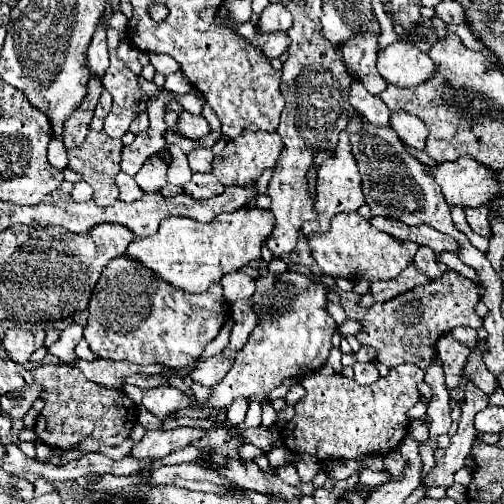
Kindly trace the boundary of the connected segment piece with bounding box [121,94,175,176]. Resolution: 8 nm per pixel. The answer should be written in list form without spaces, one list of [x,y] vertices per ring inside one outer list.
[[[157,96],[151,98],[147,102],[147,114],[149,114],[149,128],[145,134],[137,136],[135,142],[131,146],[123,148],[123,160],[121,160],[121,170],[129,176],[135,176],[139,172],[139,168],[145,164],[145,160],[149,156],[153,156],[155,152],[163,150],[165,144],[165,132],[167,126],[163,122],[163,114],[165,114],[165,104],[169,100],[175,100],[173,96]]]

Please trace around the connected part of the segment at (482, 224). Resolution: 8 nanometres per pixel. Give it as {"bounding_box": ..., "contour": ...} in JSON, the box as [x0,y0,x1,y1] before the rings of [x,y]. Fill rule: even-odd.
{"bounding_box":[463,206,491,238],"contour":[[[477,206],[477,208],[463,208],[465,210],[465,216],[467,216],[467,222],[469,226],[485,236],[485,238],[491,238],[491,226],[489,226],[489,218],[487,218],[487,206]]]}

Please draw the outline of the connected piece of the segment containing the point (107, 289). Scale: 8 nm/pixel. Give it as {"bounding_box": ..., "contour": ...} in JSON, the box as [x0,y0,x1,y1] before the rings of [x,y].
{"bounding_box":[85,254,231,370],"contour":[[[121,254],[103,268],[95,284],[85,340],[99,358],[193,370],[205,346],[219,334],[229,314],[231,310],[219,282],[203,294],[189,294],[165,282],[129,254]]]}

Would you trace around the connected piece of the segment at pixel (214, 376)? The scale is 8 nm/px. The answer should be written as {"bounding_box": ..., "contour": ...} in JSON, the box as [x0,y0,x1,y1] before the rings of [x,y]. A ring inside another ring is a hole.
{"bounding_box":[191,352,235,388],"contour":[[[219,352],[217,356],[205,358],[191,372],[191,380],[211,388],[211,386],[215,386],[217,382],[221,382],[225,378],[225,374],[229,372],[229,368],[231,368],[233,362],[235,362],[235,352]]]}

